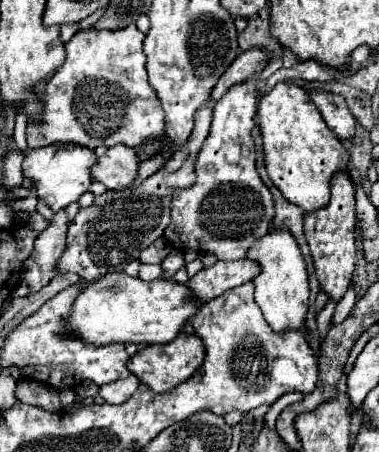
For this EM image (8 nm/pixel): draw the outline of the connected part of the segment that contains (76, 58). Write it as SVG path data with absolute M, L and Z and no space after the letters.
M130 25L120 31L78 31L66 43L66 61L54 73L52 81L40 85L38 89L44 95L44 121L42 125L28 125L28 147L46 147L52 143L74 143L88 149L96 149L98 145L114 147L128 145L132 149L140 149L148 139L158 139L164 133L164 113L158 101L158 95L148 83L146 77L146 55L142 51L144 33Z

